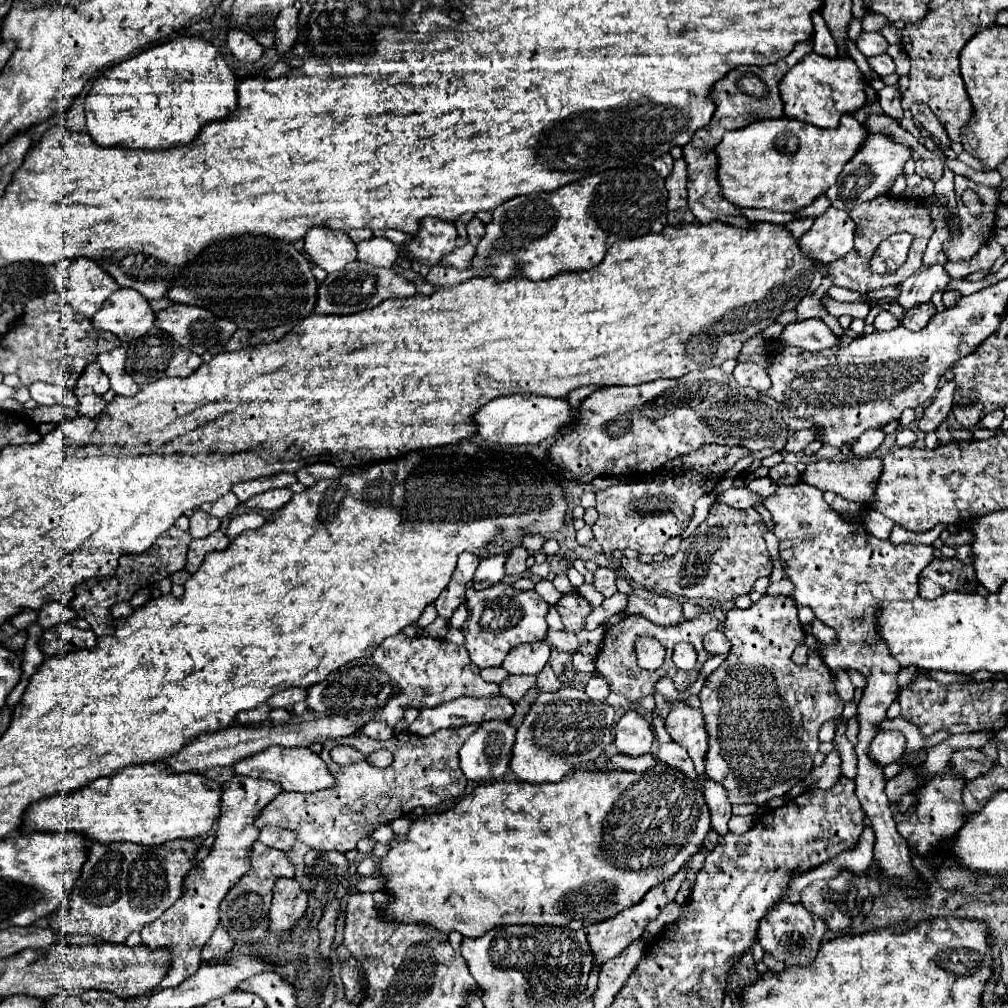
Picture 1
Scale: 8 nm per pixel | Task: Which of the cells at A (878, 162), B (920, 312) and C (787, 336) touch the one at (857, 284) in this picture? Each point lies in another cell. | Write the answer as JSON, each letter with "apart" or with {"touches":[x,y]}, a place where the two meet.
{"A":{"touches":[868,200]},"B":"apart","C":"apart"}

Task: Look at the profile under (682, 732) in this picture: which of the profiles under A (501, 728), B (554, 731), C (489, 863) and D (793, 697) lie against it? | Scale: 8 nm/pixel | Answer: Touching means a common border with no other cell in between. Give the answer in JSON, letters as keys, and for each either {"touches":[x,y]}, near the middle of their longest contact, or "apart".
{"A":"apart","B":"apart","C":{"touches":[698,788]},"D":{"touches":[707,739]}}

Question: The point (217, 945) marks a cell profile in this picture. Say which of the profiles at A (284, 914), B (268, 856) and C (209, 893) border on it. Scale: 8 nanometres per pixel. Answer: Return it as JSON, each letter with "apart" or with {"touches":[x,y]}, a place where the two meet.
{"A":"apart","B":{"touches":[229,933]},"C":{"touches":[206,943]}}

